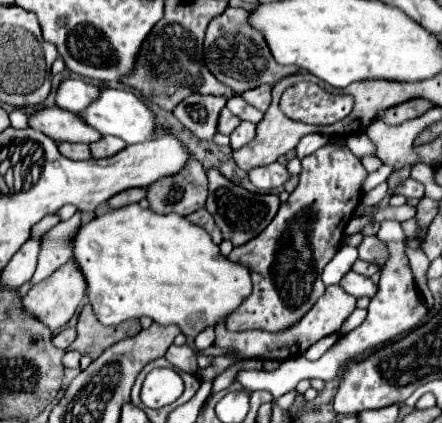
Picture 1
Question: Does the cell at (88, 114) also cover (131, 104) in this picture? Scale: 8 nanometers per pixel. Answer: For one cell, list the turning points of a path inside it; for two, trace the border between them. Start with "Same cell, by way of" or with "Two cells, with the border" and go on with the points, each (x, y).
Same cell, by way of (90, 112), (101, 110)

